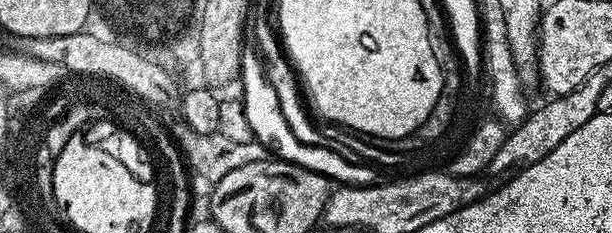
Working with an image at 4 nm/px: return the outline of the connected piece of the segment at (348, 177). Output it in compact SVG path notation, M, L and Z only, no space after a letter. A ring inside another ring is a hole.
M253 43L247 44L242 51L241 85L240 100L244 107L244 115L248 115L248 124L254 132L254 140L268 149L275 158L291 161L292 164L304 167L308 171L316 171L320 175L324 175L326 180L331 183L345 183L347 186L365 186L375 183L376 176L370 170L373 168L369 164L359 163L357 160L349 161L348 158L341 157L336 150L330 149L329 144L300 143L300 139L296 139L296 135L292 135L292 127L288 127L284 115L278 109L276 91L272 87L272 83L268 83L268 77L262 66L262 57L258 53L258 46Z

